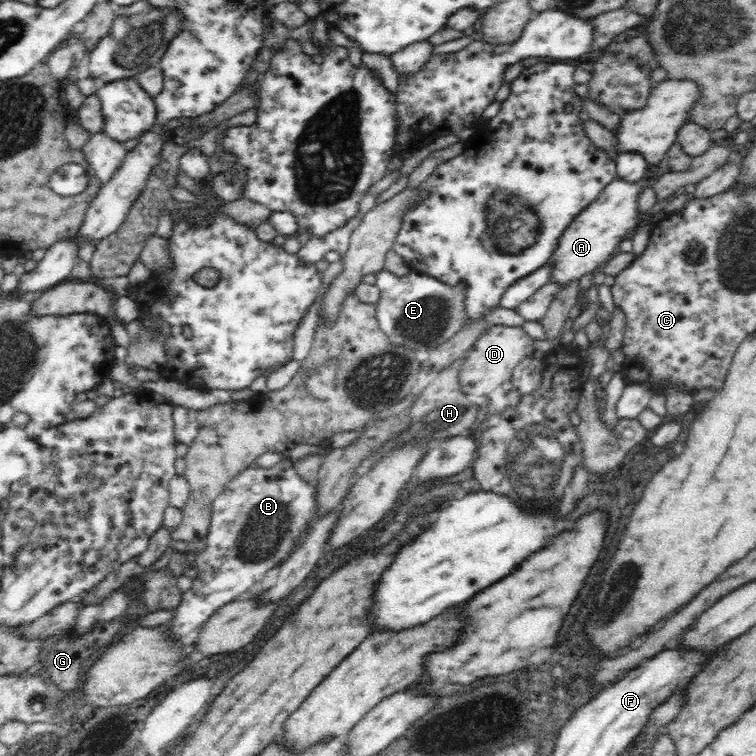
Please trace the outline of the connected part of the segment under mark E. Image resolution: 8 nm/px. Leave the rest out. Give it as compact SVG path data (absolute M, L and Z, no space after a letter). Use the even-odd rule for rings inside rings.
M380 271L375 274L379 298L374 304L376 321L380 331L386 334L393 346L410 351L430 350L440 347L450 340L465 324L467 317L464 309L464 285L462 283L448 287L436 277L428 274L410 272L404 276Z

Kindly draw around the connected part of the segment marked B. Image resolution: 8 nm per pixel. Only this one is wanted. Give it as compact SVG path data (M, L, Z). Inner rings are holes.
M287 455L286 459L274 464L272 468L250 466L248 470L239 472L212 501L210 534L207 534L208 546L198 552L196 558L198 578L193 580L194 586L182 592L180 604L173 610L172 621L165 624L166 637L180 647L192 645L192 642L198 638L198 630L225 604L232 602L234 598L238 598L248 590L252 590L252 594L258 594L263 589L271 587L274 579L279 575L279 565L289 558L296 540L304 535L307 525L315 515L314 488L296 474Z

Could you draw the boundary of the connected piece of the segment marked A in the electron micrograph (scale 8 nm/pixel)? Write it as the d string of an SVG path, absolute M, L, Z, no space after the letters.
M615 179L608 183L597 200L592 202L580 215L568 224L563 236L558 240L558 248L552 252L546 265L550 265L550 282L560 286L572 280L579 280L588 272L598 271L613 256L626 232L632 232L641 223L641 215L636 200L644 186L640 182L628 183Z

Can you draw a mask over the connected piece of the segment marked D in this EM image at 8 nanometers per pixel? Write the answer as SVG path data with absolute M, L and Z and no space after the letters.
M493 325L488 327L484 334L480 334L473 346L462 358L462 364L458 368L458 380L460 391L464 394L484 394L484 388L498 388L502 382L510 382L516 367L524 358L535 354L530 337L522 327Z

